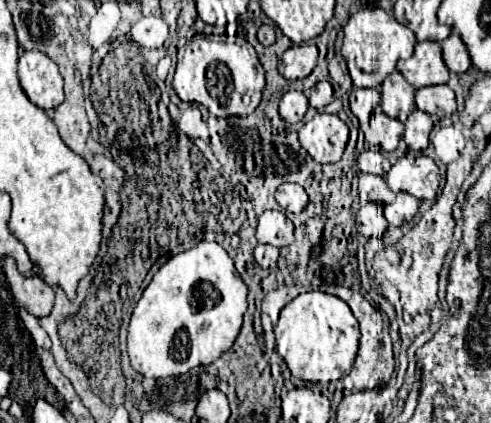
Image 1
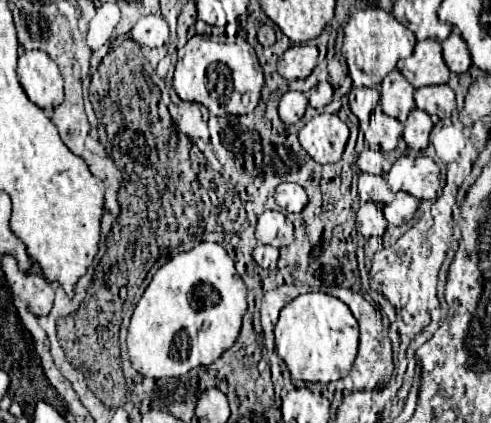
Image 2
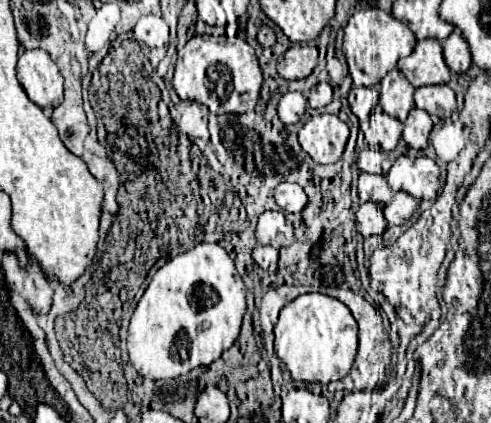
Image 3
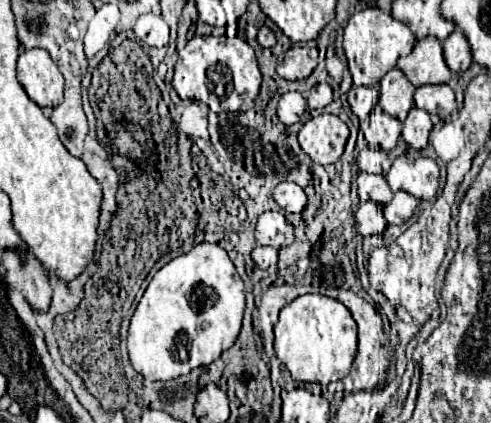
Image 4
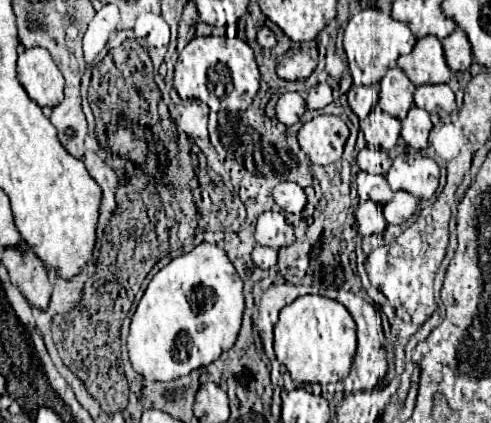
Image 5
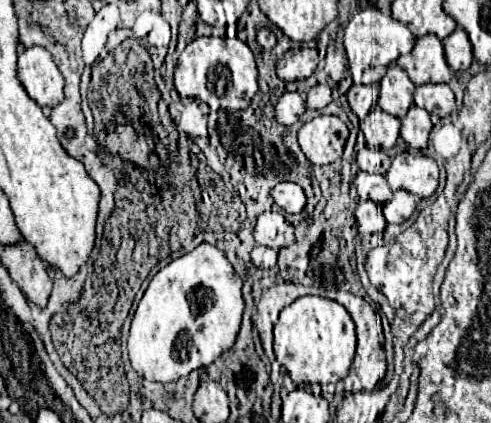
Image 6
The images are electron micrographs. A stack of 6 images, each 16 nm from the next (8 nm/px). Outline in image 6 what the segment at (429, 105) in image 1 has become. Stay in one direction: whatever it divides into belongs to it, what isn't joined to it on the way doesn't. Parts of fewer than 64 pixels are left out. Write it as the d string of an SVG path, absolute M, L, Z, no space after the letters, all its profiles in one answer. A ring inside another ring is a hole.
M422 84L414 92L414 104L428 110L430 114L438 114L440 118L450 116L456 110L454 92L448 84Z

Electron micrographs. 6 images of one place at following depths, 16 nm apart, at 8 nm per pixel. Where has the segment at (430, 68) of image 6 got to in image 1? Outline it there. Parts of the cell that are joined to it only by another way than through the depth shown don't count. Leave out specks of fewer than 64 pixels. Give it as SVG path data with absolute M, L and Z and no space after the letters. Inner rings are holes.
M434 40L418 42L408 60L398 60L398 72L414 86L432 86L448 82L448 68L442 58L442 48Z

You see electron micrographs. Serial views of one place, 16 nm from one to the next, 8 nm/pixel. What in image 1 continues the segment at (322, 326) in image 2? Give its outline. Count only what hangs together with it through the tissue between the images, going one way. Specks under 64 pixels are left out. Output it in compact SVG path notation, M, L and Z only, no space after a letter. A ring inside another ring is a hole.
M306 292L296 296L280 312L280 320L274 328L276 350L286 362L294 378L306 382L328 384L332 380L344 378L358 352L358 322L350 312L348 304L340 298L324 292Z

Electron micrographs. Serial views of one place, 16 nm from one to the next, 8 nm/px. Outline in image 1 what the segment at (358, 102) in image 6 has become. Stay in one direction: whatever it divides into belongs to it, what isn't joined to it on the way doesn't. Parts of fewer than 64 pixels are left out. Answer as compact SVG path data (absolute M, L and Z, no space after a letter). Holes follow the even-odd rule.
M354 88L350 92L350 110L360 124L369 124L372 110L380 102L378 88Z

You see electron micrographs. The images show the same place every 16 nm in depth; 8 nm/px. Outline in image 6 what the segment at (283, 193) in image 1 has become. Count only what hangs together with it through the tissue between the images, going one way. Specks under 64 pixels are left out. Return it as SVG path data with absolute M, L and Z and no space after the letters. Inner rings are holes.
M280 182L274 190L272 190L272 198L274 202L284 208L286 212L290 214L298 214L304 210L304 204L306 204L306 196L304 196L304 190L294 184L294 182Z

